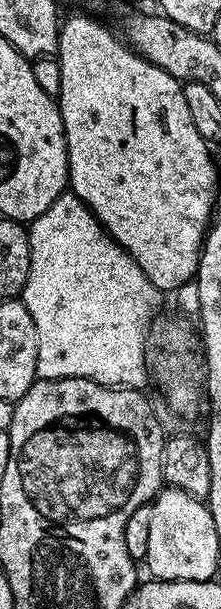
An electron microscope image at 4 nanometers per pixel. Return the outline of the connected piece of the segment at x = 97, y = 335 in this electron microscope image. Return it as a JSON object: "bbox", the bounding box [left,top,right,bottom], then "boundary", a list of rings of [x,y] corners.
{"bbox":[20,191,160,390],"boundary":[[[72,191],[61,193],[34,221],[29,222],[28,236],[30,239],[30,270],[26,285],[22,288],[20,300],[28,307],[28,315],[32,315],[32,323],[36,323],[36,339],[38,340],[38,354],[36,355],[36,367],[38,377],[44,381],[58,381],[64,379],[88,379],[95,385],[108,385],[124,389],[145,390],[148,385],[148,366],[146,364],[146,347],[150,336],[150,327],[156,320],[154,312],[158,309],[158,297],[160,290],[140,271],[138,264],[130,258],[119,245],[112,240],[106,228],[98,222],[96,215],[87,207]]]}

